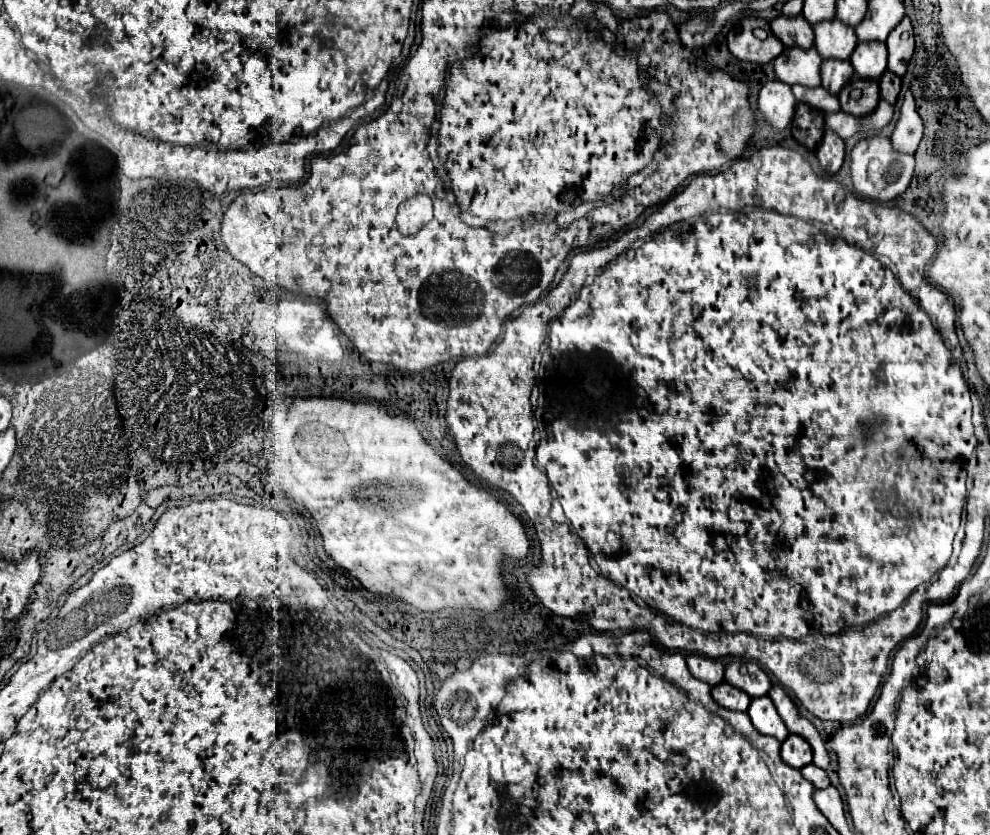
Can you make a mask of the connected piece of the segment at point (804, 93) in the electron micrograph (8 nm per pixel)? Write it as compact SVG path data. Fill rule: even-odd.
M793 86L793 94L799 102L805 102L821 112L837 112L839 108L839 100L835 94L831 94L829 90L825 90L823 86L817 88L805 88L805 86Z

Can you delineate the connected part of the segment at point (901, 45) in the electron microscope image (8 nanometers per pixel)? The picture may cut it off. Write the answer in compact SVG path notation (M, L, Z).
M905 16L901 20L901 24L897 24L897 28L893 28L893 32L885 40L885 44L889 50L889 70L895 72L897 76L903 76L907 70L907 64L913 56L913 50L915 50L915 38L913 38L909 16Z

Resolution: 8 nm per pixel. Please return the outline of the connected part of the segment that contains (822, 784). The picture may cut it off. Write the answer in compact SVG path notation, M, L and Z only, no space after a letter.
M809 764L809 766L801 768L801 772L803 772L803 776L805 776L809 782L813 782L815 788L827 788L827 786L829 786L829 776L827 776L827 772L821 770L821 768L817 768L815 764Z

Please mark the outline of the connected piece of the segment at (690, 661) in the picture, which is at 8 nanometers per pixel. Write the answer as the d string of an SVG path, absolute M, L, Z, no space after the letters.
M687 656L687 666L697 680L707 682L709 686L723 682L723 664L719 660L709 660L705 656Z

